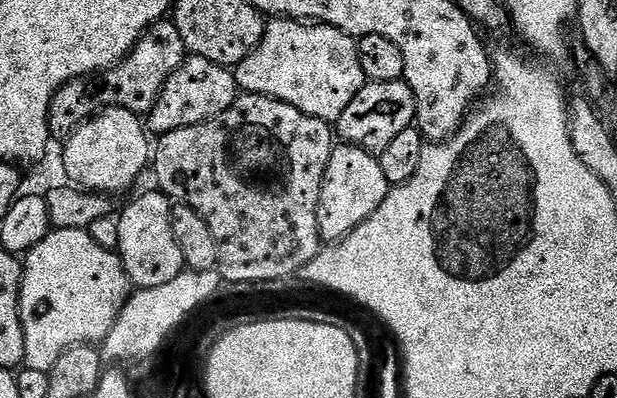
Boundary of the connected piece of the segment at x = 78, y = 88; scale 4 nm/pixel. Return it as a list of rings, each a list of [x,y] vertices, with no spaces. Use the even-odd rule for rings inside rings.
[[[169,18],[159,19],[150,26],[145,35],[138,38],[134,48],[116,65],[105,67],[103,71],[94,71],[91,75],[76,77],[54,94],[48,113],[51,140],[70,139],[76,129],[80,129],[80,125],[109,107],[123,107],[139,117],[149,116],[168,77],[172,77],[172,73],[180,69],[186,58],[188,52],[180,37],[180,29],[176,29],[176,25]]]

